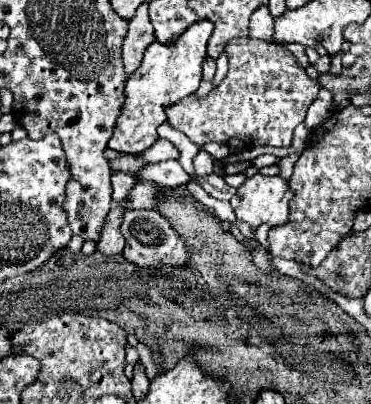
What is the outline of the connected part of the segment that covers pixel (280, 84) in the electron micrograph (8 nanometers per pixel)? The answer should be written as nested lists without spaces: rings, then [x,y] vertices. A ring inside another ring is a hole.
[[[240,37],[228,41],[224,51],[228,55],[226,79],[202,99],[186,97],[168,107],[168,123],[196,145],[208,141],[228,143],[228,139],[236,137],[248,147],[288,147],[292,143],[294,127],[304,123],[306,109],[318,95],[318,81],[310,79],[306,71],[296,65],[296,59],[284,45]]]

